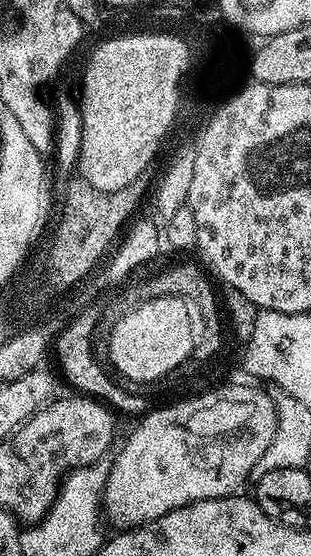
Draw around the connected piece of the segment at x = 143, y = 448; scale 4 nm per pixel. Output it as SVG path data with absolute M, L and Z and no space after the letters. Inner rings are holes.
M218 385L205 392L182 397L175 405L163 409L151 408L142 421L130 433L130 438L117 446L114 461L109 462L110 474L100 498L104 517L115 525L115 530L125 531L147 525L168 511L192 504L193 501L207 501L217 497L228 497L239 492L242 484L250 481L252 467L260 455L268 451L272 435L276 435L276 407L273 396L250 385Z

